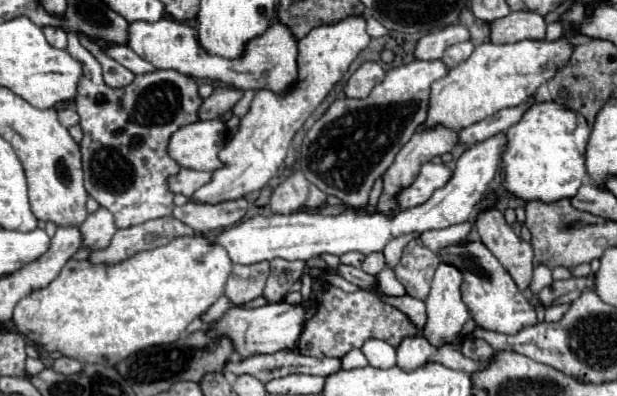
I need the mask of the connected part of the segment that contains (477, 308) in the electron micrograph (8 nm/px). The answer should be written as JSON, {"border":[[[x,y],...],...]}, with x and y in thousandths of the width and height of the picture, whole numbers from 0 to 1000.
{"border":[[[780,609],[728,619],[712,634],[712,649],[715,659],[737,669],[750,689],[750,705],[754,705],[747,725],[750,760],[757,765],[776,826],[831,846],[857,821],[870,821],[870,790],[864,770],[848,750],[848,740],[838,730],[828,694],[818,684],[818,674],[802,654],[802,644]]]}

